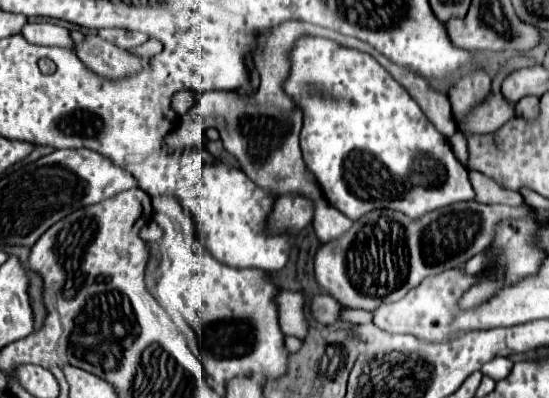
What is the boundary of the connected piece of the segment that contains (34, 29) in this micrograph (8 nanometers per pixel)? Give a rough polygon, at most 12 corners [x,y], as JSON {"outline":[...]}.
{"outline":[[26,23],[22,35],[34,45],[74,49],[68,29],[54,23]]}

